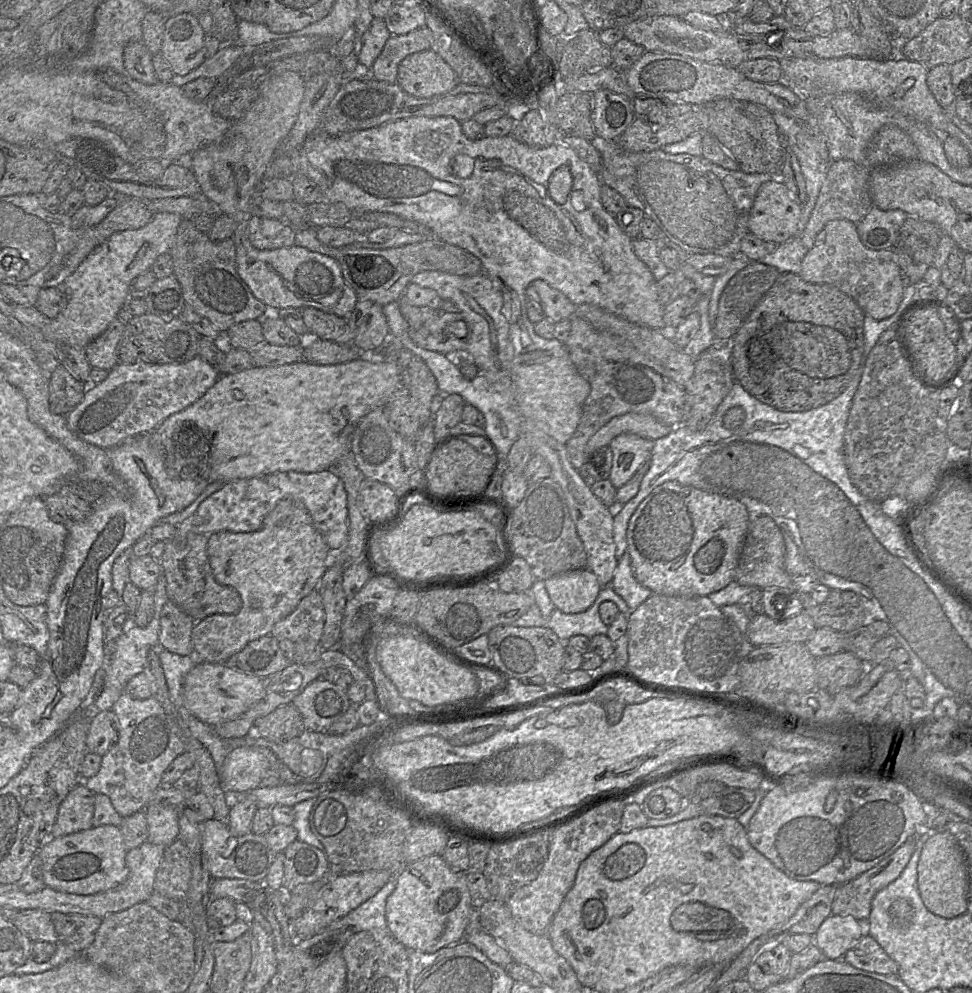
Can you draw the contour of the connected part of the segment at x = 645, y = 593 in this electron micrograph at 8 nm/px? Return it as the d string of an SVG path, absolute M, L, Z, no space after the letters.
M628 551L618 560L611 586L623 598L630 611L634 611L653 594L651 590L636 580Z

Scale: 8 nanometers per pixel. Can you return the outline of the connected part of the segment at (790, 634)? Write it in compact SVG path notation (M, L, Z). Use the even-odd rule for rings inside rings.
M804 611L783 621L758 614L750 619L746 637L754 647L806 643L816 629L813 619Z

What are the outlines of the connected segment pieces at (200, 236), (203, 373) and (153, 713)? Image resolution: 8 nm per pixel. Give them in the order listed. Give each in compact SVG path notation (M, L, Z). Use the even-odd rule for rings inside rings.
M182 219L169 251L173 275L177 278L185 305L207 318L219 332L246 320L262 320L271 310L258 300L239 276L236 269L236 249L232 238L213 242L189 219Z
M199 356L182 363L118 363L109 370L104 381L87 387L82 401L66 415L67 426L80 439L109 449L135 435L152 431L170 415L190 406L215 384L219 376L217 367Z
M123 692L111 710L118 719L118 742L102 757L99 772L87 780L80 777L80 783L95 794L106 795L116 812L126 818L145 809L155 791L161 787L164 771L177 756L185 752L185 743L177 722L165 713L154 697L138 700Z

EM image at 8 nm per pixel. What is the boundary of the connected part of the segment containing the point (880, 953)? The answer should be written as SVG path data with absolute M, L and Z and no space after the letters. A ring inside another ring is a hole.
M864 934L842 958L851 966L878 974L897 975L898 966L870 935Z

